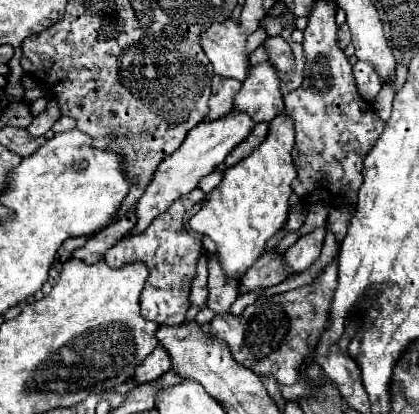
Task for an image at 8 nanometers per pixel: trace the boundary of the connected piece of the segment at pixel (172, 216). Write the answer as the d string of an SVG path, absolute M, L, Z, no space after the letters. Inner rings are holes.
M201 188L191 190L189 194L177 198L167 212L159 214L145 232L129 234L121 238L105 254L107 264L115 268L135 260L147 262L149 278L141 292L141 314L145 320L167 324L167 326L177 326L177 324L183 324L185 320L185 312L189 310L189 286L195 278L195 264L197 264L201 240L183 228L183 218L185 218L185 212L191 210L201 200L203 200L203 190Z

